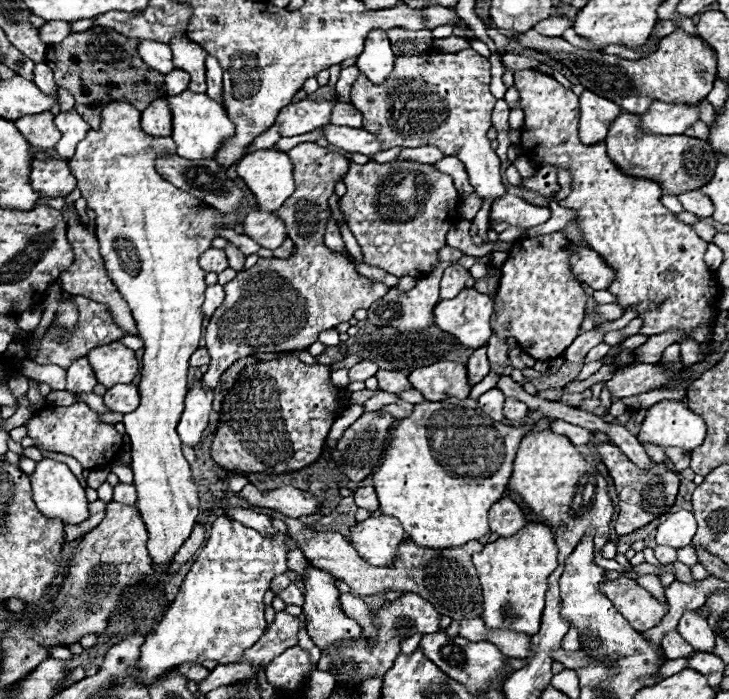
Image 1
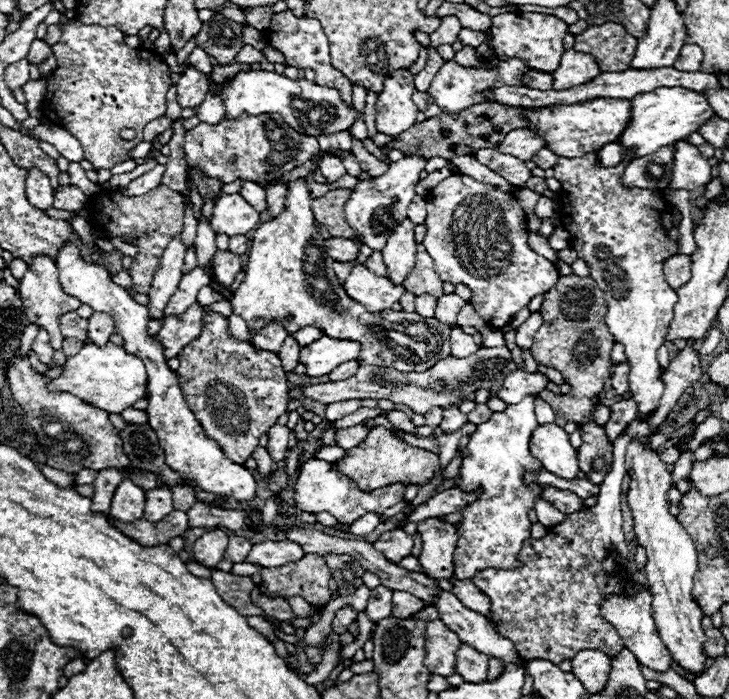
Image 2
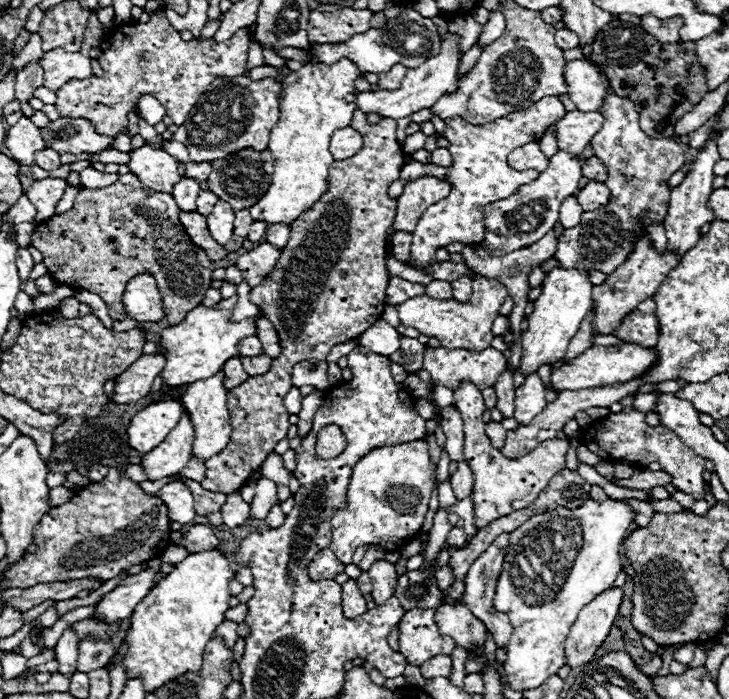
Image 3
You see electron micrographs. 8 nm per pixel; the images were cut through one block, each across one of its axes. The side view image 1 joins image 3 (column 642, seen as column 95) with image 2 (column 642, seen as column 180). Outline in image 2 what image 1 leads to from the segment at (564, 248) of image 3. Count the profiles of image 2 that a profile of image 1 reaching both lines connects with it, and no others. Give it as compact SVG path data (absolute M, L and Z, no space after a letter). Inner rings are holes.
M590 152L588 156L580 156L580 158L558 160L558 164L556 164L556 168L554 168L554 178L562 184L562 190L560 190L560 204L562 204L562 208L560 208L560 218L566 220L566 222L562 222L562 228L564 228L566 232L570 232L570 236L572 236L572 238L570 238L570 246L578 252L578 258L582 258L582 260L588 264L588 268L590 268L590 278L594 278L594 280L598 282L598 286L602 288L602 292L604 292L604 296L606 296L606 304L608 304L608 316L606 316L608 328L610 328L610 332L614 334L614 338L624 344L624 348L626 348L626 360L630 362L630 378L628 378L628 384L630 384L630 390L632 390L632 398L636 400L640 414L650 414L650 412L656 410L658 400L660 400L660 396L662 396L662 392L664 392L662 380L660 380L662 368L660 368L660 364L658 364L656 352L658 352L658 348L664 344L664 336L666 336L666 330L668 330L668 326L670 326L670 322L672 322L672 318L674 318L674 306L676 306L676 302L678 302L676 290L668 286L668 282L666 282L666 278L664 278L664 272L662 272L664 260L666 260L668 256L678 254L678 226L674 226L672 216L668 216L668 214L670 214L670 206L662 200L662 196L660 196L658 192L654 192L654 190L640 190L640 188L626 188L626 186L620 184L620 176L622 176L622 172L624 172L624 166L626 166L626 164L618 164L616 168L600 168L600 166L596 164L596 152ZM632 442L626 452L626 466L632 478L628 488L628 506L634 518L636 542L644 546L648 556L646 576L648 588L652 592L652 608L660 628L660 638L664 644L668 644L674 662L700 676L704 672L706 658L700 654L700 644L704 644L704 630L700 620L704 618L704 612L700 612L700 606L692 600L692 578L698 568L696 548L690 536L668 512L666 492L670 488L672 476L666 470L666 464L654 450L644 450L642 444L644 442Z

